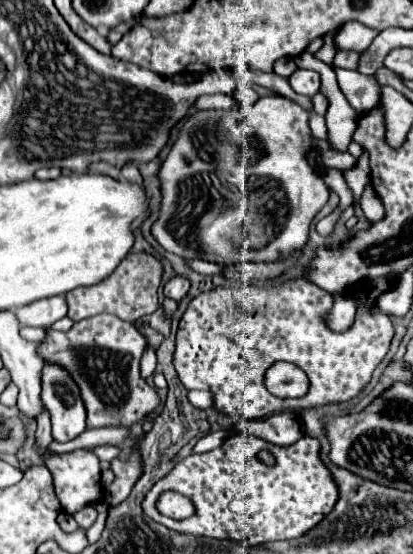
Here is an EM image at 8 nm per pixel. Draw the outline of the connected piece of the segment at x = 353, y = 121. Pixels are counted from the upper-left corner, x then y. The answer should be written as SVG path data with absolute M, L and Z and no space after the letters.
M303 52L295 58L299 68L309 68L321 74L321 92L329 98L329 110L325 114L327 120L327 128L329 128L329 138L331 144L337 144L339 150L347 150L347 146L353 142L353 134L357 130L357 122L359 122L359 114L349 106L349 102L345 100L343 92L337 86L335 80L335 72L331 66L323 64L321 60L317 60L313 54Z

